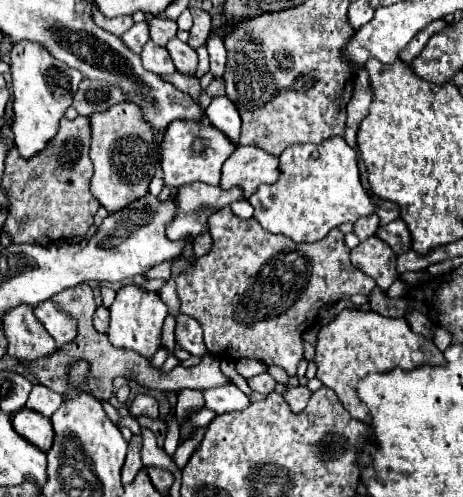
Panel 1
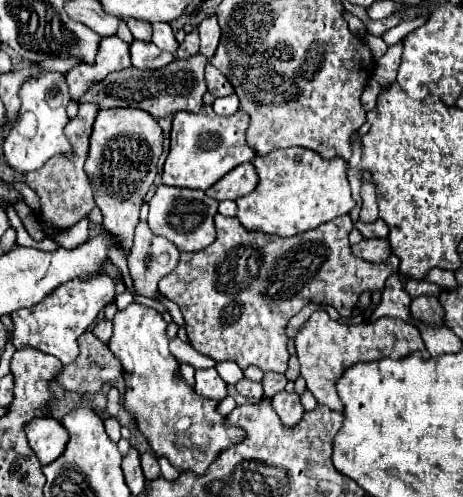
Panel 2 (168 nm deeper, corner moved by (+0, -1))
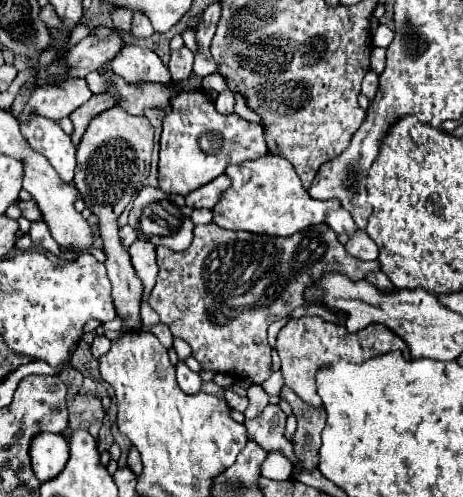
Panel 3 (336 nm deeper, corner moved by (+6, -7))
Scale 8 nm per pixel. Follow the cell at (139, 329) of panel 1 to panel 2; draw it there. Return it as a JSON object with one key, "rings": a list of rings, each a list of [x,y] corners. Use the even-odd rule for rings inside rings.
{"rings":[[[130,303],[126,309],[116,313],[114,335],[108,341],[108,347],[126,371],[124,381],[128,389],[124,407],[136,417],[138,427],[150,441],[152,451],[168,457],[168,461],[180,471],[190,469],[204,475],[220,451],[244,439],[244,431],[226,425],[226,419],[216,411],[218,401],[198,397],[198,393],[182,379],[176,379],[174,373],[178,371],[178,361],[168,349],[166,327],[168,323],[156,309]]]}

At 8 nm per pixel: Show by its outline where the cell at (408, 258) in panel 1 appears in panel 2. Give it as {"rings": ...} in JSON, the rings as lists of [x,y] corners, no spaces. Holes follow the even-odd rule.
{"rings":[[[216,215],[216,241],[198,253],[182,253],[178,267],[160,279],[158,289],[164,297],[178,303],[186,321],[190,345],[198,353],[212,357],[214,361],[234,361],[242,369],[248,365],[258,365],[264,373],[286,373],[290,359],[286,325],[296,313],[300,313],[302,307],[308,303],[332,305],[342,317],[350,317],[354,305],[366,289],[380,291],[386,279],[398,273],[400,259],[396,255],[384,265],[370,265],[368,261],[352,257],[348,243],[348,233],[352,227],[350,217],[338,217],[320,225],[320,229],[284,239],[260,231],[248,231],[236,217]]]}

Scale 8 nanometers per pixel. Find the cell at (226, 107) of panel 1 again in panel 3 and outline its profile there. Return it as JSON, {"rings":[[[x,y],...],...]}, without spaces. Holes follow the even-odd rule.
{"rings":[[[224,89],[224,91],[220,91],[218,93],[218,99],[216,99],[216,111],[218,113],[234,113],[234,93],[232,91],[228,91],[228,89]]]}

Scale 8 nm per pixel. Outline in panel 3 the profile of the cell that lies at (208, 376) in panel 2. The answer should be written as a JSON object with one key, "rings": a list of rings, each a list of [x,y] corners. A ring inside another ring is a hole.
{"rings":[[[182,361],[176,363],[176,381],[184,393],[198,393],[200,385],[202,385],[200,375],[194,373],[192,369],[188,369],[188,365]]]}

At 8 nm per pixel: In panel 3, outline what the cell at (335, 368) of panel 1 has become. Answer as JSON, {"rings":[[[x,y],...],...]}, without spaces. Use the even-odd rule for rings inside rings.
{"rings":[[[308,315],[290,319],[276,335],[276,351],[282,361],[280,371],[282,371],[284,383],[302,401],[306,401],[314,407],[322,405],[322,401],[318,399],[318,393],[316,393],[316,383],[314,383],[314,375],[316,375],[318,367],[322,367],[330,361],[338,361],[338,359],[354,359],[354,363],[362,363],[364,359],[370,359],[374,355],[388,353],[392,349],[392,343],[394,343],[394,333],[384,325],[370,325],[358,333],[348,333],[344,325],[330,323],[320,317],[308,317]]]}

